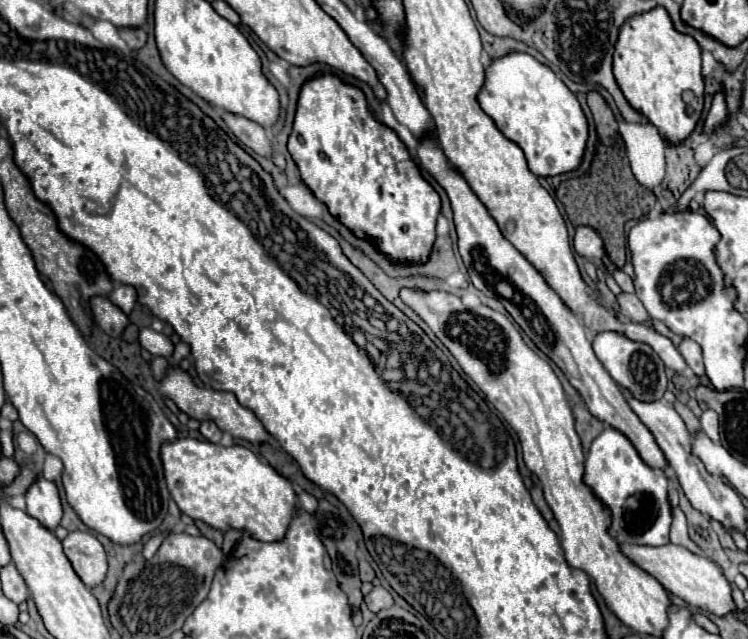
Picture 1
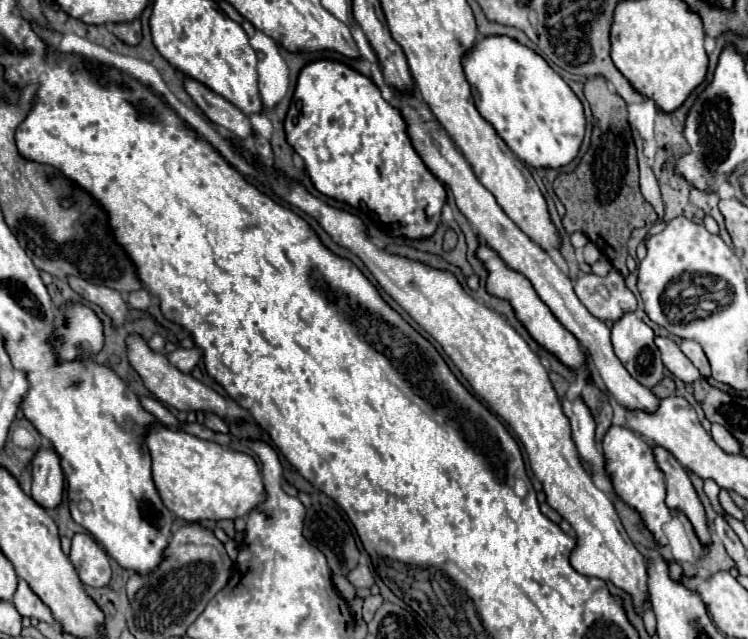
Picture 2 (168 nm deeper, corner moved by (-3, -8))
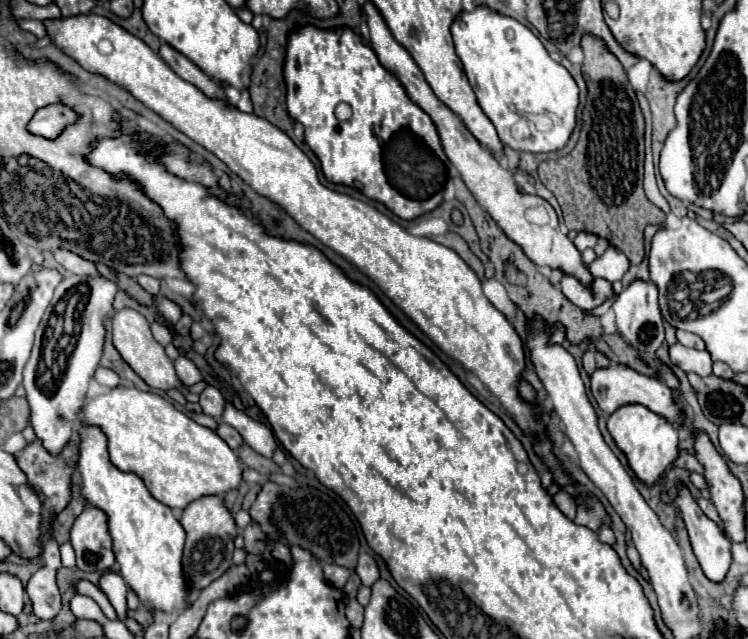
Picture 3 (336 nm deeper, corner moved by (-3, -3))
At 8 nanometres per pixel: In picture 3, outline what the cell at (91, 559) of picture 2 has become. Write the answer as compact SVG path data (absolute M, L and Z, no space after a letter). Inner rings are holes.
M84 506L72 530L72 546L76 552L76 566L84 572L104 572L114 566L112 538L108 534L108 516L96 506Z

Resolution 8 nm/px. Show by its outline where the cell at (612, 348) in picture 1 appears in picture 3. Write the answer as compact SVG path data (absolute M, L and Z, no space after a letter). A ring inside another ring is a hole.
M632 280L616 298L614 302L614 312L616 312L616 322L618 322L618 332L622 334L624 340L630 342L630 346L644 356L652 356L656 348L664 342L664 320L660 314L658 306L658 288L650 280Z

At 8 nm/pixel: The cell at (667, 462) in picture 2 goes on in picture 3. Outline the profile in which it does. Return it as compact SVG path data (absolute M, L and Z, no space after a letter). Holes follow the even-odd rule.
M680 486L676 506L684 518L684 524L690 534L690 542L694 548L694 554L706 574L712 582L724 582L730 564L732 564L732 552L730 542L720 536L720 528L716 528L716 522L708 520L696 500L690 496L690 492Z

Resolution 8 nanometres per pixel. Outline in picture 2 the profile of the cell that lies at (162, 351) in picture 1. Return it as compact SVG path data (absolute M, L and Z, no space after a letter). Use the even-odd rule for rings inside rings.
M194 347L194 349L176 349L176 351L172 351L172 353L168 353L166 355L168 357L168 361L174 365L174 367L178 367L180 371L184 371L184 373L190 373L192 369L194 369L194 365L198 363L198 359L200 359L200 351Z

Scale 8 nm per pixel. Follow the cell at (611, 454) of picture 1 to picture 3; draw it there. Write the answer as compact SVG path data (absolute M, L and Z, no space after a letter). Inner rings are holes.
M624 404L608 416L608 432L644 484L654 484L678 456L678 428L642 404Z

